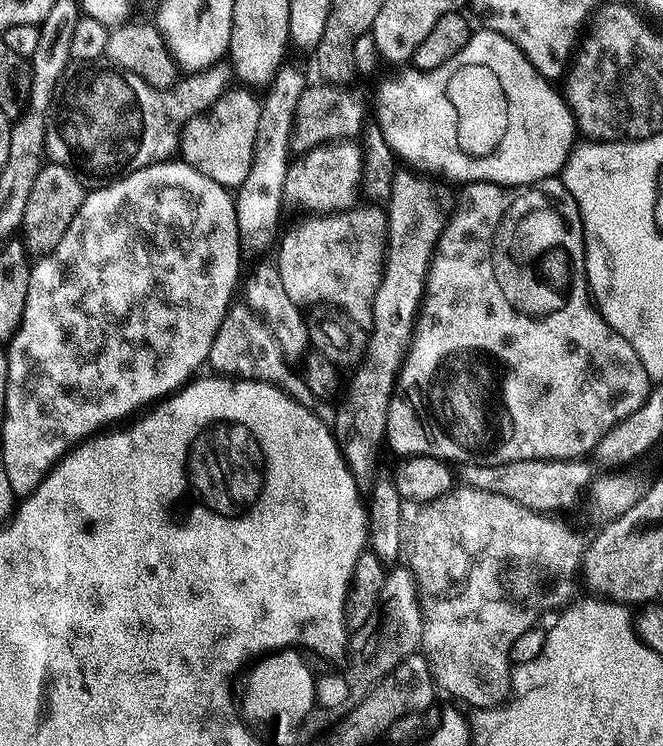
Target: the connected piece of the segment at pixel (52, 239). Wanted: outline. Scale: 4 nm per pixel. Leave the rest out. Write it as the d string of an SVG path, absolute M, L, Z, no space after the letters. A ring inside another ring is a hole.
M51 162L45 163L38 178L34 178L34 187L30 190L30 198L26 202L24 217L19 226L22 236L24 232L24 251L29 257L48 256L55 250L58 242L62 242L62 234L70 230L70 222L74 222L74 214L78 214L85 195L85 185L69 168Z

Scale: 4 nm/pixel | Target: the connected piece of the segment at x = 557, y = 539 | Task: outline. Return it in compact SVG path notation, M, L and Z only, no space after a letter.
M463 486L453 487L451 492L430 501L428 504L415 509L416 517L412 520L412 533L406 536L406 561L412 577L416 579L416 590L420 597L420 613L424 619L424 638L422 641L422 655L428 659L432 671L433 681L441 693L449 692L468 704L473 704L473 709L495 708L503 705L513 691L512 668L508 655L510 646L514 646L514 638L518 634L526 634L526 630L537 627L543 612L551 608L560 610L573 599L572 591L575 590L575 580L582 568L582 557L586 547L585 541L580 541L576 532L571 532L564 524L559 524L556 518L543 512L531 512L526 506L518 506L518 502L510 502L510 498L502 498L502 494L490 494L486 490L474 490Z

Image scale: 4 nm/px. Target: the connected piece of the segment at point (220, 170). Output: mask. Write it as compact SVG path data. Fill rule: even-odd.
M240 91L244 92L238 93L236 97L232 97L232 94L225 95L207 112L195 116L180 133L178 145L183 163L206 174L206 178L214 178L214 182L229 190L239 189L240 184L246 182L246 174L250 174L256 145L256 127L260 117L257 97L255 100L251 91Z

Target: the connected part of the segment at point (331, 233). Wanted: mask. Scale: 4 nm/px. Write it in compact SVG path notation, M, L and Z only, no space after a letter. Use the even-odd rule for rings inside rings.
M353 206L347 212L320 214L308 218L280 246L280 281L290 294L290 302L307 304L333 304L341 308L343 315L352 320L359 328L368 330L372 326L372 303L374 294L384 274L384 262L388 247L388 218L385 209L380 206Z

